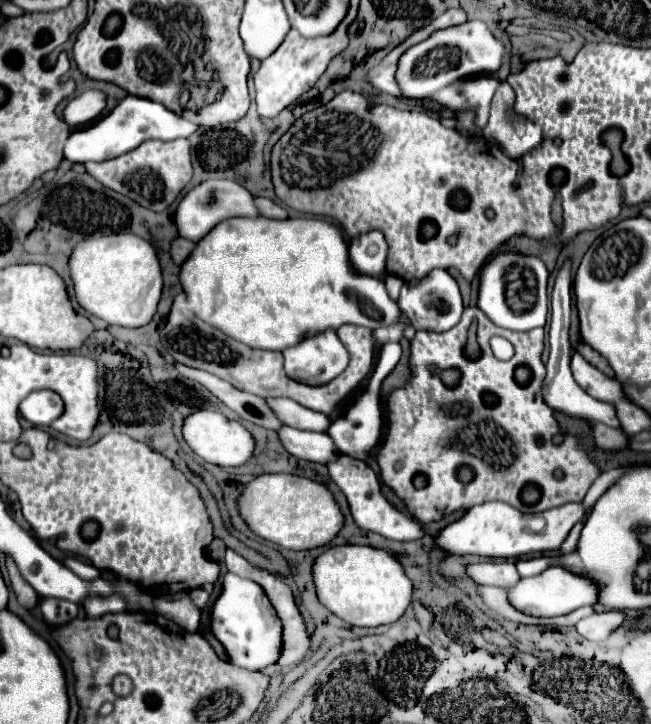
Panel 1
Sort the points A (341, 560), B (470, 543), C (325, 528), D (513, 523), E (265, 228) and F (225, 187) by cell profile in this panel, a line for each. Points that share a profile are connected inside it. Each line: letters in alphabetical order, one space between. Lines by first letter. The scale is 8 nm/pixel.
A
B D
C
E
F

